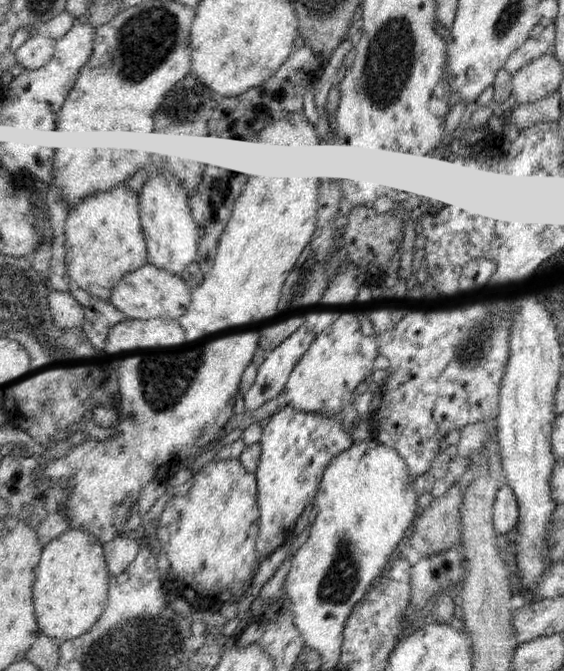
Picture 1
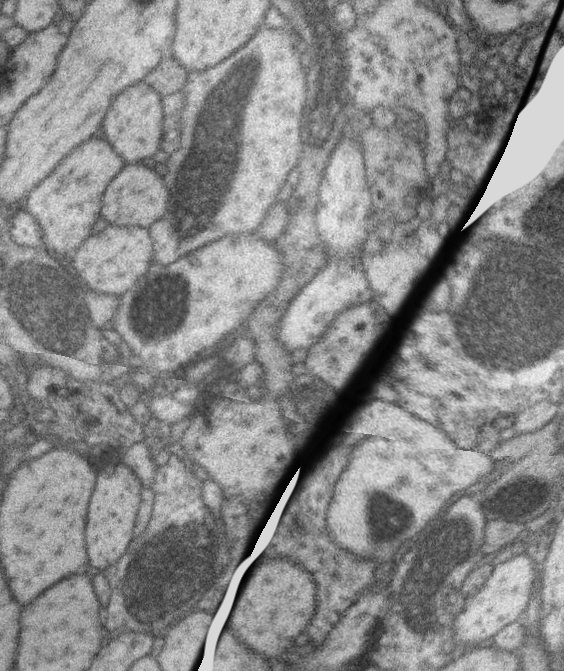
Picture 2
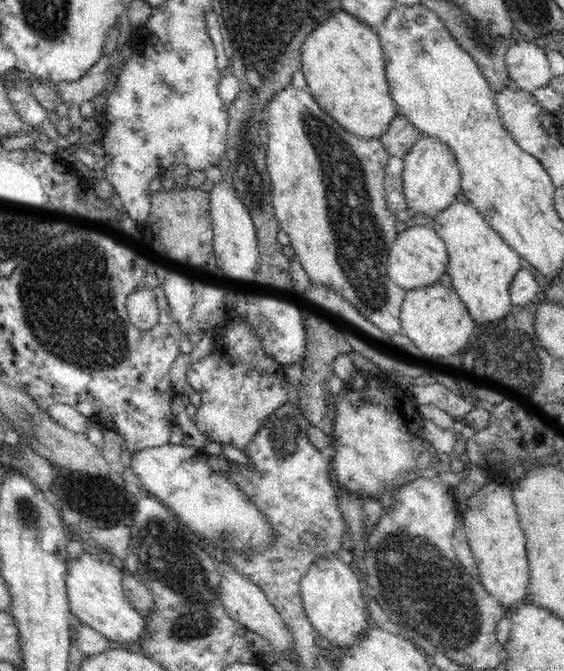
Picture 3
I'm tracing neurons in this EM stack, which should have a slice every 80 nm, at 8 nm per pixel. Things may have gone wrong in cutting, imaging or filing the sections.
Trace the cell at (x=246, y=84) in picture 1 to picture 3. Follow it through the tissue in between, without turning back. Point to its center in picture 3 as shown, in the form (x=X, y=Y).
(x=342, y=65)

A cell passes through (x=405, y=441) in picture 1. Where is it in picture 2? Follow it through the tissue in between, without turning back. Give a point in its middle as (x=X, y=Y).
(x=531, y=319)

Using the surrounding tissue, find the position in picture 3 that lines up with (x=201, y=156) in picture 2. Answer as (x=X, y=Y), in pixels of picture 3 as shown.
(x=361, y=220)

